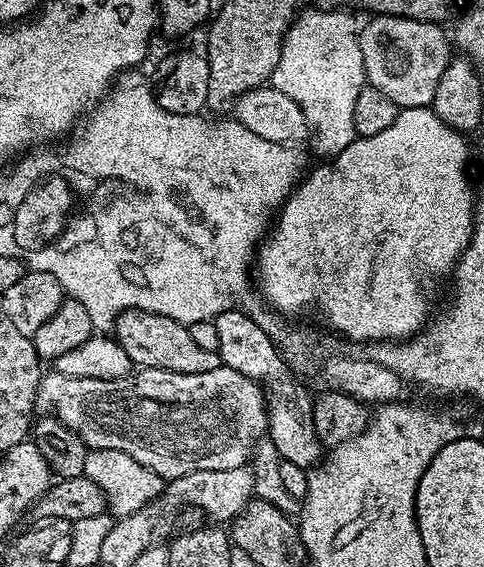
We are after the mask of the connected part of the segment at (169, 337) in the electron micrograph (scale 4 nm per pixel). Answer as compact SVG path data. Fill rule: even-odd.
M125 310L123 314L118 315L113 333L116 335L116 341L130 357L131 363L138 368L203 374L222 365L222 357L218 352L207 352L204 348L199 348L192 340L190 328L168 316L160 316L147 310Z

